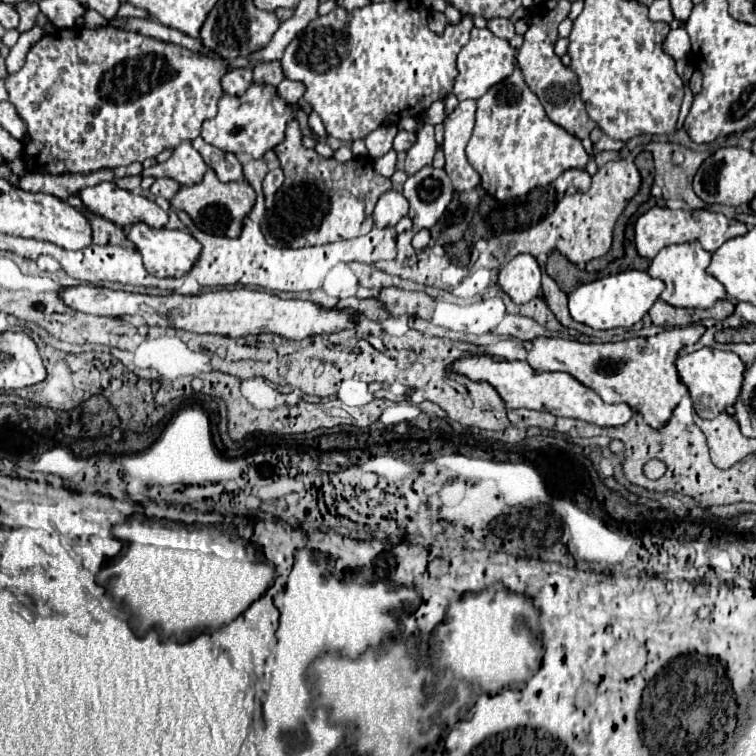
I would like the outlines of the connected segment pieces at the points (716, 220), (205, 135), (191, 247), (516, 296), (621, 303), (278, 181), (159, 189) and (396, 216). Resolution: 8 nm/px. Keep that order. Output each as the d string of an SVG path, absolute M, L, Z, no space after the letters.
M651 208L645 214L641 214L637 218L635 224L635 246L639 256L643 258L655 258L655 254L669 244L683 244L683 242L691 242L691 240L699 240L701 246L707 252L715 252L725 240L735 238L735 236L743 236L747 232L747 226L739 220L729 220L723 214L711 212L707 208L701 210L669 210L669 208Z
M251 84L241 96L221 96L219 114L203 122L201 138L211 146L221 148L223 152L233 152L235 156L251 156L257 160L263 158L267 150L273 150L277 144L281 144L281 140L285 138L285 128L293 118L295 108L289 102L281 100L275 86Z
M133 224L125 228L125 232L127 232L127 238L141 252L147 272L157 278L179 278L187 274L197 262L197 256L201 256L201 244L191 234L181 230L167 230L167 228L157 230L157 228L149 228L147 224Z
M519 254L499 272L499 288L515 304L525 304L541 294L541 270L531 254Z
M625 270L607 278L599 278L589 284L581 284L569 294L569 314L575 322L587 324L595 330L609 330L609 328L629 328L639 322L653 302L663 292L665 284L661 280L651 278L647 272L639 270Z
M281 168L271 170L271 172L265 176L265 182L263 182L263 192L265 192L265 196L267 196L267 198L273 196L273 194L281 188L281 184L283 184L283 170L281 170Z
M155 178L155 182L153 182L153 186L151 186L149 192L153 196L163 196L163 198L171 200L179 188L181 188L181 184L175 182L175 180L171 180L171 178Z
M389 190L379 198L379 202L377 202L375 210L373 210L375 226L377 228L395 226L403 216L407 216L407 210L409 210L409 204L407 204L405 196L401 192Z

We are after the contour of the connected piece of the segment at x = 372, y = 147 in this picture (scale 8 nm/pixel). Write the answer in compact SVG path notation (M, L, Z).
M391 124L391 126L381 126L377 130L373 130L367 138L365 138L365 146L369 150L369 156L371 158L379 158L383 154L387 154L391 150L391 142L393 142L393 136L395 136L397 128Z

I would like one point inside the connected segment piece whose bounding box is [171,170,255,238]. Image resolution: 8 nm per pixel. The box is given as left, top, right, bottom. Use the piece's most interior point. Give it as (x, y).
(217, 209)

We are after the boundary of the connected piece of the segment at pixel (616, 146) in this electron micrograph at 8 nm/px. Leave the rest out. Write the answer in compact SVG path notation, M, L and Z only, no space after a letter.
M603 134L603 138L595 144L595 152L599 152L599 150L621 150L621 148L625 148L625 142L623 142L623 140L613 140L613 138L605 136L605 134Z

